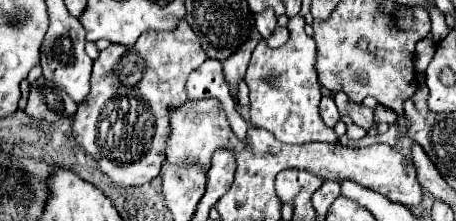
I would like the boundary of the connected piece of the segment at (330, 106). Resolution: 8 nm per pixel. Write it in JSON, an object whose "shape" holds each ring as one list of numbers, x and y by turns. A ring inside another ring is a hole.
{"shape":[[323,95,319,109,321,109,321,117,323,117,323,121,325,121,327,125,335,127,337,121,339,121,339,111,337,111,337,105,335,105,333,95]]}

